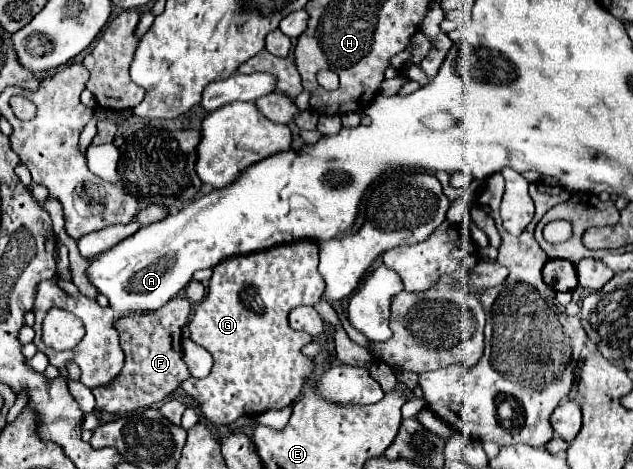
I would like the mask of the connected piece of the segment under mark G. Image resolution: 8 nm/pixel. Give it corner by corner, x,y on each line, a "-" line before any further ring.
294,241
264,251
234,255
222,259
212,269
206,297
198,303
192,321
188,323
190,337
194,343
202,345
214,357
214,367
204,379
188,377
182,389
192,397
202,415
216,425
230,425
242,415
258,417
268,409
290,407
302,393
306,377
314,371
308,357
302,355
302,347
312,341
312,335
294,331
288,325
288,313
306,303
318,303
324,293
324,279
318,273
318,243
314,241

